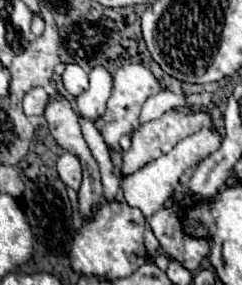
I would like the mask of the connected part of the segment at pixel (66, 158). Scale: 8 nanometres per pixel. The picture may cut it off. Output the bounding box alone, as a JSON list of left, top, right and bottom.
[56,152,82,190]

